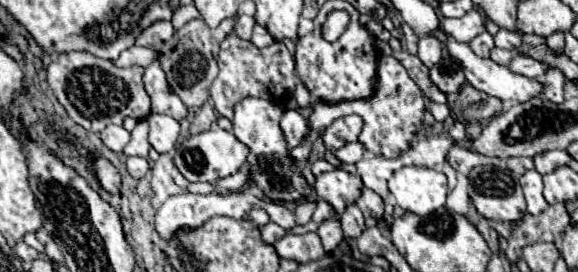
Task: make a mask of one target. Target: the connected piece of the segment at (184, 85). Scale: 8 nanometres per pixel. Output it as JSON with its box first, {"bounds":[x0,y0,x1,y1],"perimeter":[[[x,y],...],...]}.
{"bounds":[157,18,233,108],"perimeter":[[[201,18],[187,22],[183,28],[175,30],[175,34],[161,46],[157,62],[161,64],[167,84],[173,88],[173,92],[181,98],[181,102],[187,108],[199,108],[205,100],[209,100],[209,88],[211,82],[217,76],[217,54],[221,42],[231,34],[233,30],[233,18],[223,20],[217,28],[209,28]]]}

